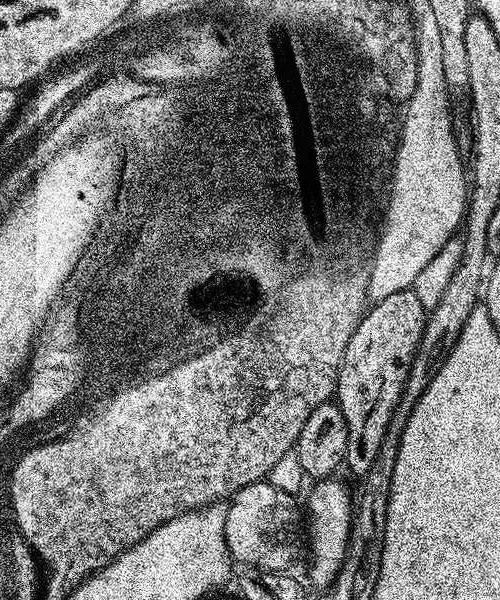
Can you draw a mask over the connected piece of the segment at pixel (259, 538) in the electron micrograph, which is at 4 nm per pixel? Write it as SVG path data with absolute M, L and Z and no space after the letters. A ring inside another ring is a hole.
M267 479L254 482L250 486L242 486L227 501L226 507L226 546L228 554L237 565L248 564L249 569L261 572L272 572L275 569L289 570L292 563L300 556L300 532L302 536L302 508L296 505L287 487L279 488L268 483Z

